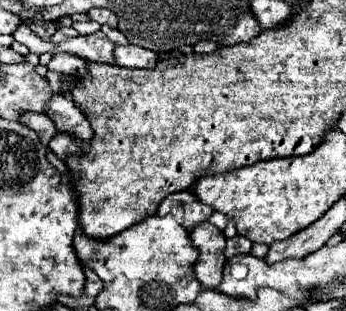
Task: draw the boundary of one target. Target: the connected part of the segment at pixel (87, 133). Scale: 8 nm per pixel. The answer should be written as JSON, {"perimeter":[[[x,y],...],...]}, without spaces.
{"perimeter":[[[53,94],[53,100],[49,100],[49,112],[47,114],[55,122],[55,128],[59,132],[73,134],[81,140],[89,140],[93,136],[93,130],[91,130],[87,118],[67,96]]]}

